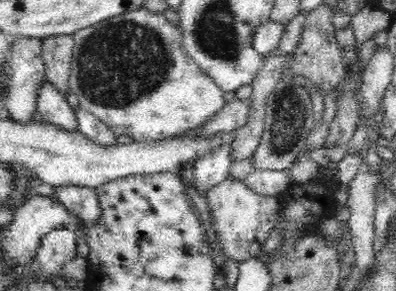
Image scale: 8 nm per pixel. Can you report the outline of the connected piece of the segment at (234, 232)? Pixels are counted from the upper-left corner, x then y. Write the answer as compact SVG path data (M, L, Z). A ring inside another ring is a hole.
M228 177L216 188L206 193L212 227L216 230L222 253L237 262L259 256L270 231L278 223L281 197L260 196L246 186L244 181Z

